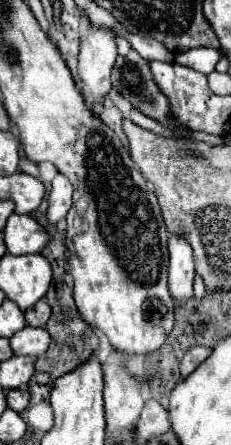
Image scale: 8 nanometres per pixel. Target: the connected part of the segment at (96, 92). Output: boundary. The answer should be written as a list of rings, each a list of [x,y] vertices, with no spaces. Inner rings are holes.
[[[87,25],[87,35],[81,39],[79,53],[79,81],[81,95],[85,105],[91,109],[113,89],[111,85],[111,69],[117,57],[115,37],[109,29],[99,29],[95,25]]]

